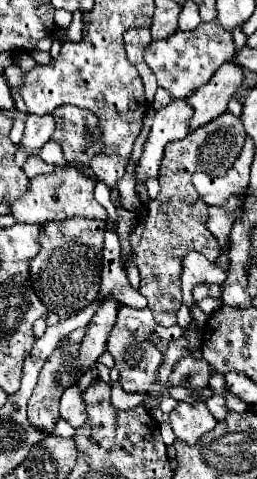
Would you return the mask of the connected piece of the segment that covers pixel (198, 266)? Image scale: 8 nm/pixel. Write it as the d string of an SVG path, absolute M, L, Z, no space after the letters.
M190 251L184 257L184 271L182 271L182 303L192 309L192 287L206 281L206 283L222 283L226 279L226 271L218 265L210 263L204 255Z

